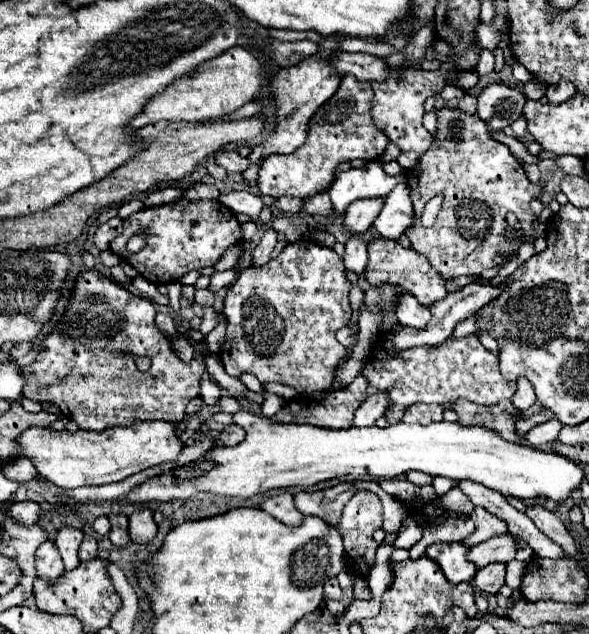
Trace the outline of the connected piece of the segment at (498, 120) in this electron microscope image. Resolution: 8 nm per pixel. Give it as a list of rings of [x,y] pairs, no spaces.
[[[493,83],[479,95],[477,115],[489,125],[489,129],[501,131],[519,119],[519,109],[523,109],[525,101],[527,97],[519,89]]]

